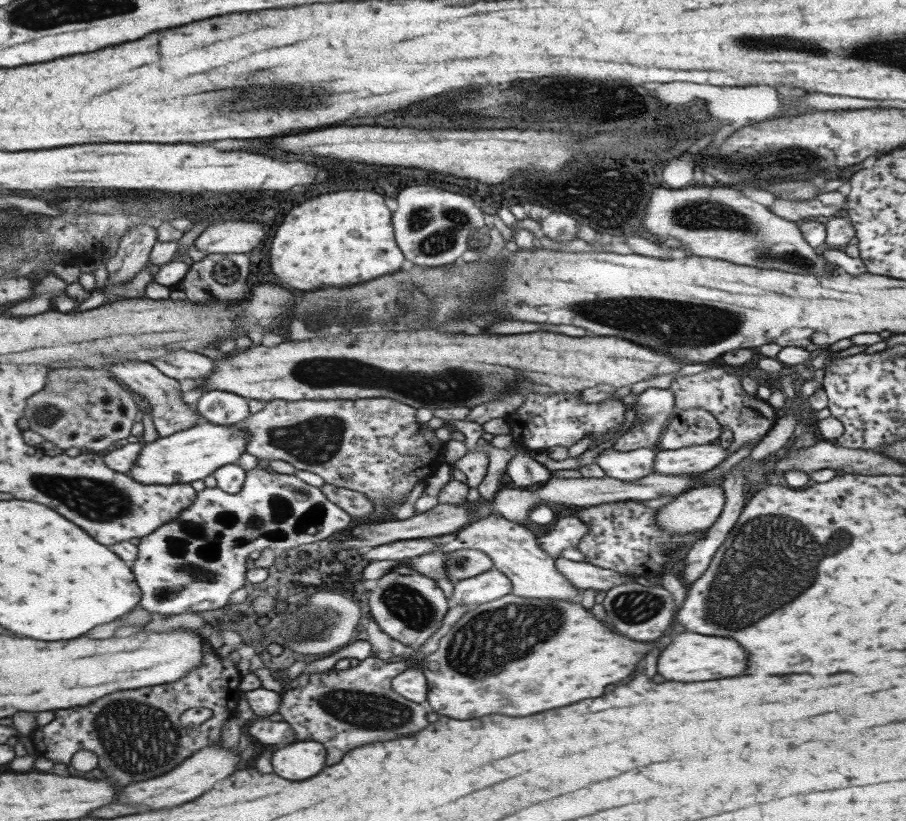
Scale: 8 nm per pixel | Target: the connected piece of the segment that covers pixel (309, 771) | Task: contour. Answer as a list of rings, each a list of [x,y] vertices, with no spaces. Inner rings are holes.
[[[298,742],[272,754],[274,772],[286,780],[306,780],[324,768],[326,750],[318,742]]]

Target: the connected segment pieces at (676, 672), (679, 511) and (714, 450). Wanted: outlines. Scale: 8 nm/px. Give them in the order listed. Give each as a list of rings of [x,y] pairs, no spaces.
[[[674,632],[672,642],[662,650],[656,670],[666,680],[674,682],[704,682],[718,680],[728,676],[740,676],[746,668],[744,648],[740,648],[734,640],[726,640],[720,636],[702,636],[694,632]]]
[[[718,484],[694,487],[656,511],[656,524],[669,536],[703,534],[720,518],[726,496]]]
[[[718,442],[676,450],[657,449],[656,455],[654,472],[670,475],[705,473],[729,458],[728,449]]]

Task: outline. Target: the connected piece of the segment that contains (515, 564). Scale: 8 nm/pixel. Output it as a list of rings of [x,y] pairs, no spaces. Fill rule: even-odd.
[[[492,513],[484,519],[470,523],[456,533],[456,539],[442,545],[440,552],[452,552],[463,548],[472,548],[488,555],[494,567],[504,573],[512,582],[514,596],[525,599],[550,599],[580,602],[582,591],[570,583],[558,569],[554,557],[536,542],[537,537],[520,523],[510,521],[500,513]]]

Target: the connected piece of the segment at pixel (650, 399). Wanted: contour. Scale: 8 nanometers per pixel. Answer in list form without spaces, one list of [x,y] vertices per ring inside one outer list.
[[[648,388],[640,393],[637,402],[630,407],[630,419],[627,421],[626,430],[629,432],[624,434],[615,442],[613,448],[618,452],[628,452],[644,447],[657,447],[661,434],[672,419],[675,407],[674,392],[671,388]]]

